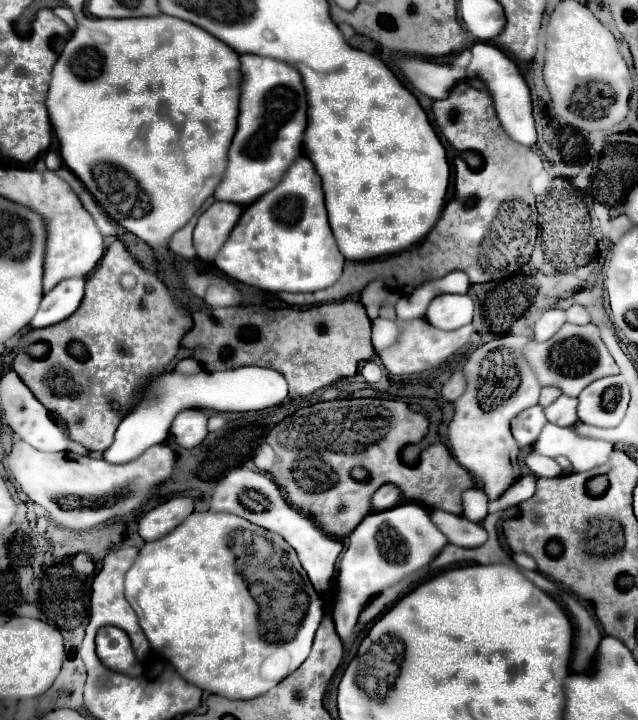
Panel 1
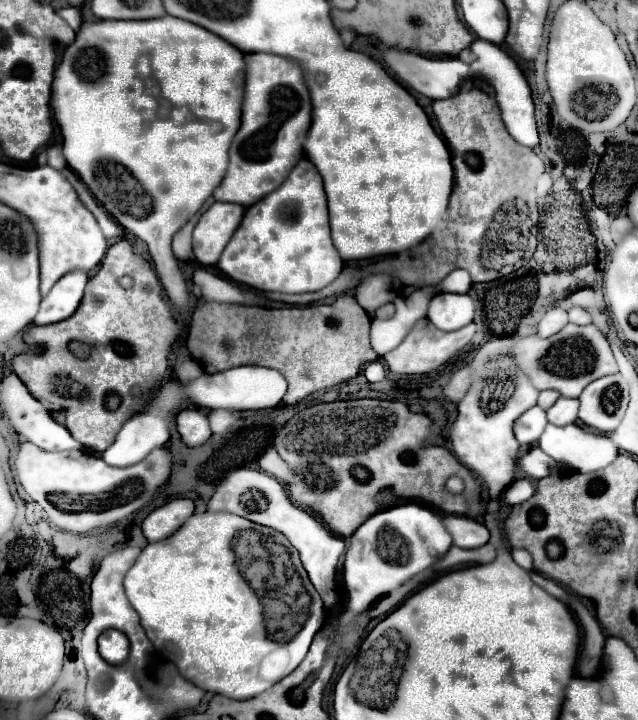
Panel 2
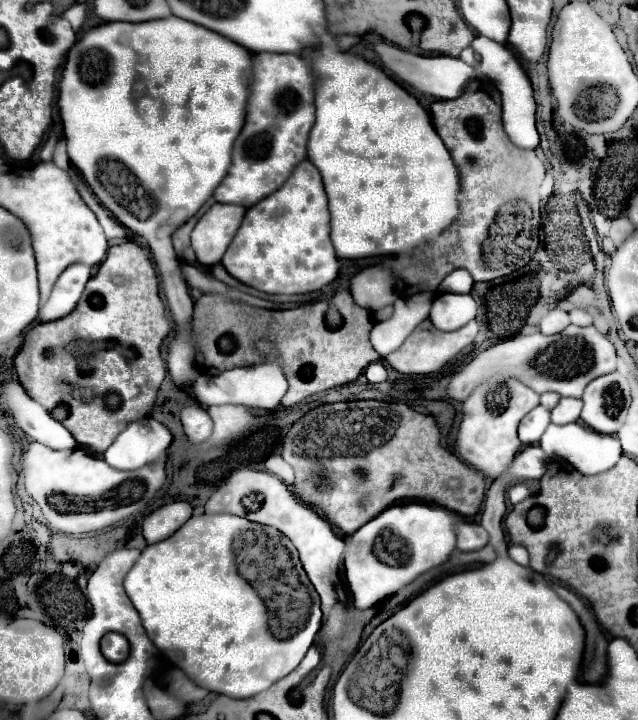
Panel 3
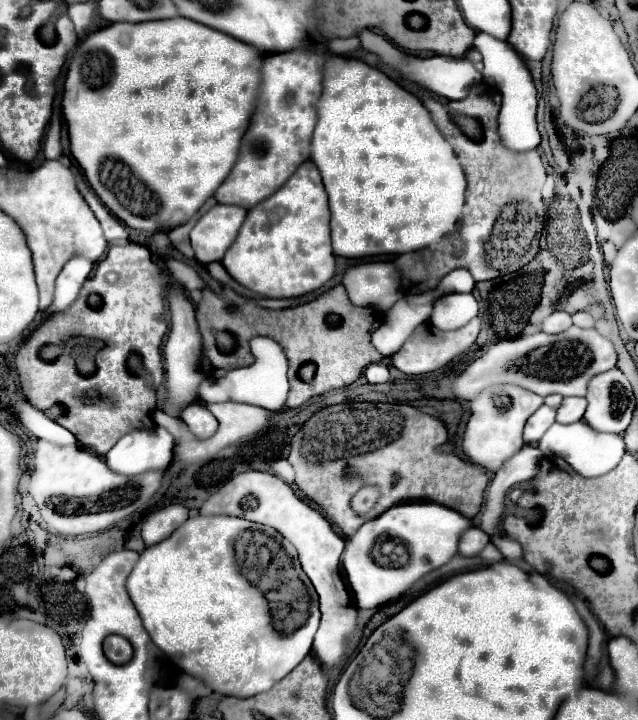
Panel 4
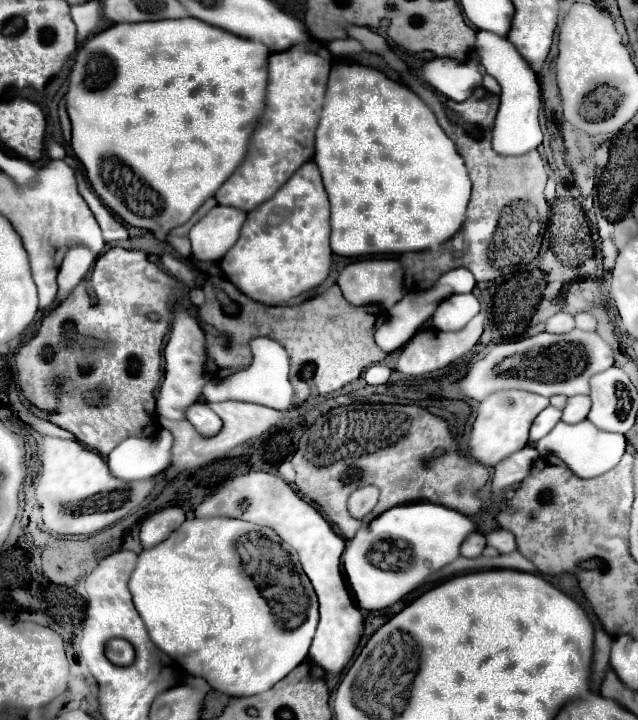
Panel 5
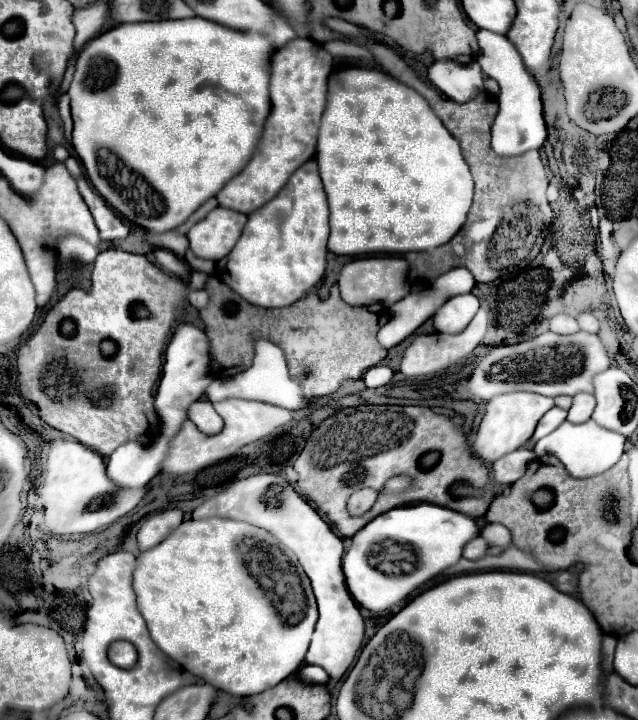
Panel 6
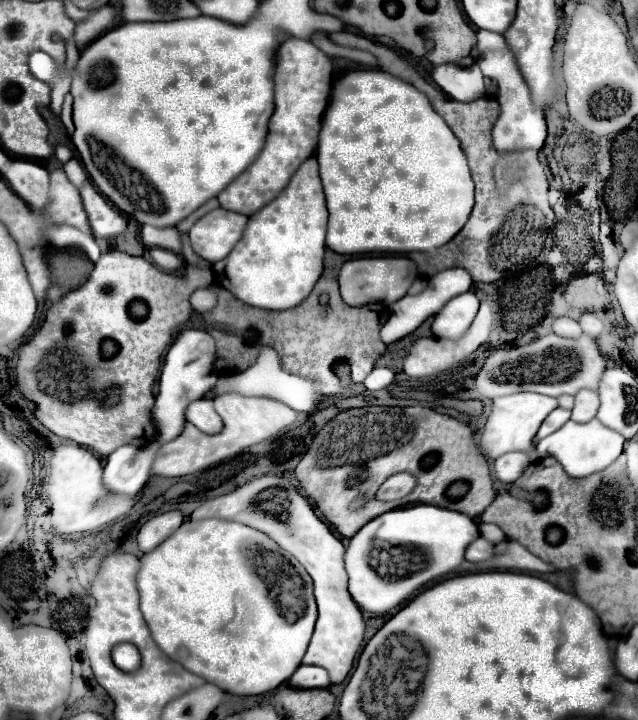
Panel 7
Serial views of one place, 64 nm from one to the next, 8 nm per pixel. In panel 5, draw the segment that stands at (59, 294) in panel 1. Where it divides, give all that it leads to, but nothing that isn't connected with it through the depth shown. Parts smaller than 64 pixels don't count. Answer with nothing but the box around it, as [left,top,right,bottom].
[58,246,96,296]

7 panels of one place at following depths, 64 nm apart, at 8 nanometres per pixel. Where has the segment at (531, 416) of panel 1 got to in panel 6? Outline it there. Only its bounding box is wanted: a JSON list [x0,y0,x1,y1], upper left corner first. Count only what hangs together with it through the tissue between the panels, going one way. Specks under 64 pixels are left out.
[530,408,568,444]

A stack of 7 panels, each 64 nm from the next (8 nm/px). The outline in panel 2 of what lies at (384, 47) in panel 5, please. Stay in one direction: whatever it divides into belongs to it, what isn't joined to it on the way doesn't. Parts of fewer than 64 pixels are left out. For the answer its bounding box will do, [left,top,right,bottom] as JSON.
[382,48,470,100]

